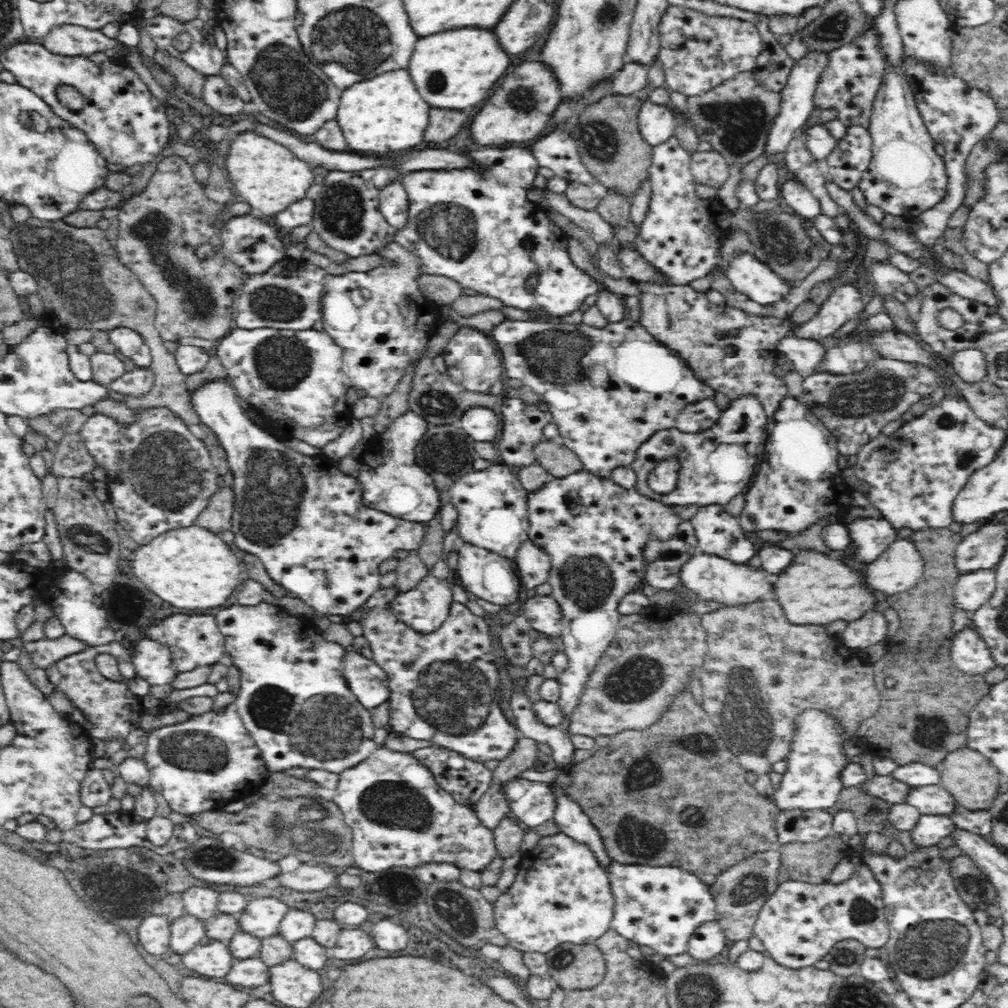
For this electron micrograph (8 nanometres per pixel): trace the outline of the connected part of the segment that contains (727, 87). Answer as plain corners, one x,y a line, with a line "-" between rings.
754,71
742,72
732,80
699,96
688,97
691,126
701,139
710,142
712,150
724,155
729,164
730,180
718,189
716,199
732,211
741,206
736,194
742,179
740,170
754,158
767,152
768,136
782,108
780,91
770,90

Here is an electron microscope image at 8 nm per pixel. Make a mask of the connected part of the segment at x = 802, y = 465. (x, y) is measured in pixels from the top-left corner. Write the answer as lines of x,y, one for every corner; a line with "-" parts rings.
790,397
781,404
767,427
767,439
762,460
757,463
757,472
752,477
752,486
745,494
742,514
737,517
739,526
746,532
769,530
784,532
788,540
794,540
816,524
841,523
853,504
854,488
847,485
838,466
840,456
837,439
826,425
803,401

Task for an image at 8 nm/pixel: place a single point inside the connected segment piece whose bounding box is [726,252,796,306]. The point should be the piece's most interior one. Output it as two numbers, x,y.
750,276

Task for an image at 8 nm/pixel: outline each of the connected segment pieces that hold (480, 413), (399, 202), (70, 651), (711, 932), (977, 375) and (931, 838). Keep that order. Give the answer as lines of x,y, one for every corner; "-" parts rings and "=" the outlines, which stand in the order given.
473,408
464,413
458,426
464,431
468,439
492,443
492,440
496,440
496,436
498,436
502,422
496,415
496,410
=
402,182
390,184
380,196
379,209
392,229
399,233
407,229
409,223
409,198
=
64,634
57,639
23,643
22,646
26,649
26,653
28,652
31,656
32,663
44,670
57,664
60,660
82,653
86,647
78,640
71,639
=
718,920
704,923
690,939
689,954
698,960
707,960
722,954
726,948
726,936
=
975,346
955,352
949,357
949,361
950,368
957,378
962,378
966,382
982,380
990,373
985,352
=
922,815
911,834
915,844
932,845
957,830
957,824
949,816

